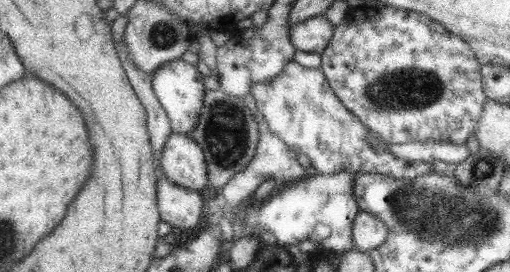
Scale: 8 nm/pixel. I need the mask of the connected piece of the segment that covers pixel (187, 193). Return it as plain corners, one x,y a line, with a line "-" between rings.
166,176
157,179
157,204
161,221
171,223
173,227
179,227
181,230
196,227
202,217
202,206
206,203
203,193
180,187

